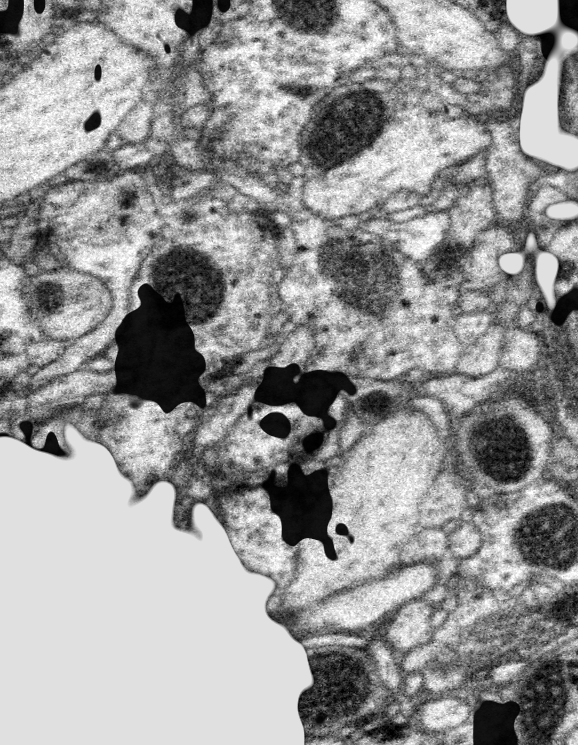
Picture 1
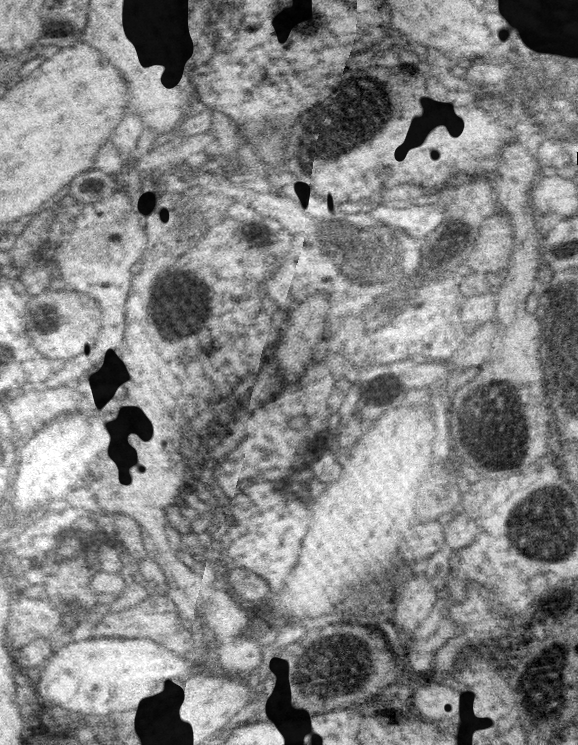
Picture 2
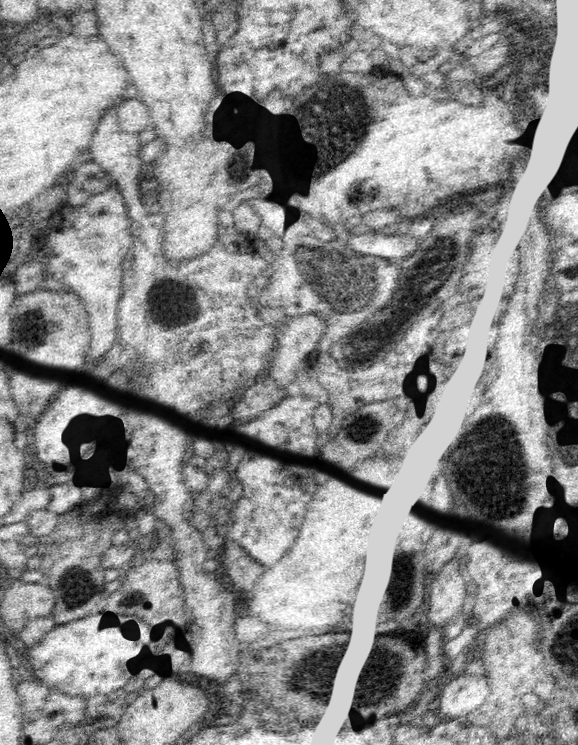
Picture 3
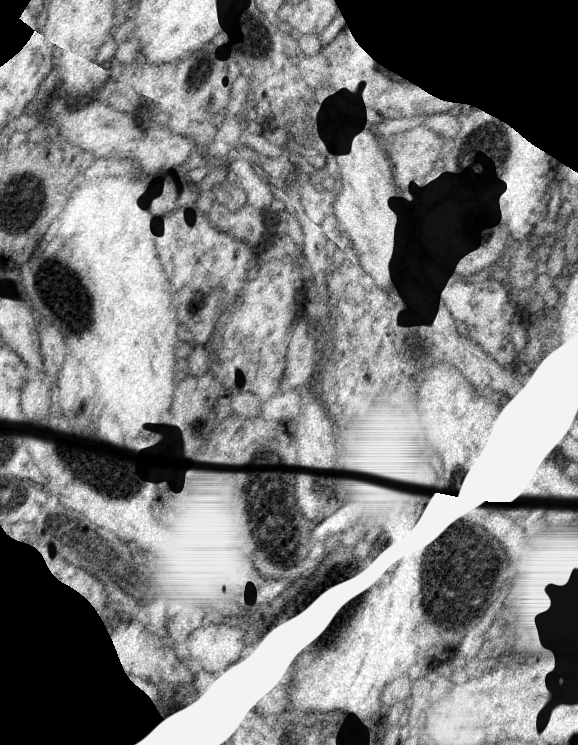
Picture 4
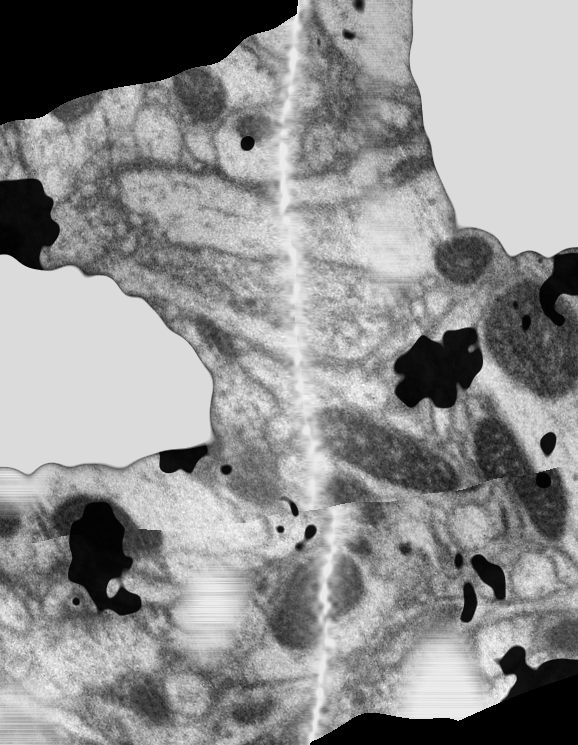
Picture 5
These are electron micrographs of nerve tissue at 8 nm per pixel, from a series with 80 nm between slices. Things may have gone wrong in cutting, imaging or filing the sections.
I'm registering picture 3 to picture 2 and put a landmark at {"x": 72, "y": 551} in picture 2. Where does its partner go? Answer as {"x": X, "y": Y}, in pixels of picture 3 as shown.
{"x": 77, "y": 531}

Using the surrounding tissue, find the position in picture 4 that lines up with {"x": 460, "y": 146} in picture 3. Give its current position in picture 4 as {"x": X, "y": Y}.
{"x": 359, "y": 653}

